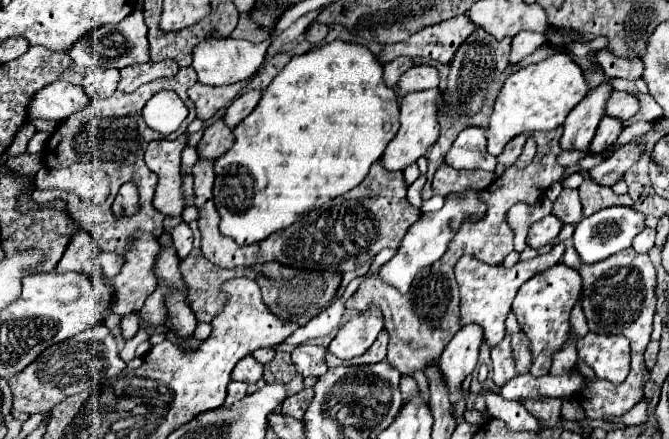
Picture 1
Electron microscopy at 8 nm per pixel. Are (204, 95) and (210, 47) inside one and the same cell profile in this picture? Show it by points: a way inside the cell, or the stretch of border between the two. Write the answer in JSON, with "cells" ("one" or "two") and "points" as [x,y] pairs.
{"cells":"two","points":[[197,81],[206,86],[222,87],[228,84],[235,84],[236,82],[247,81],[259,69]]}

